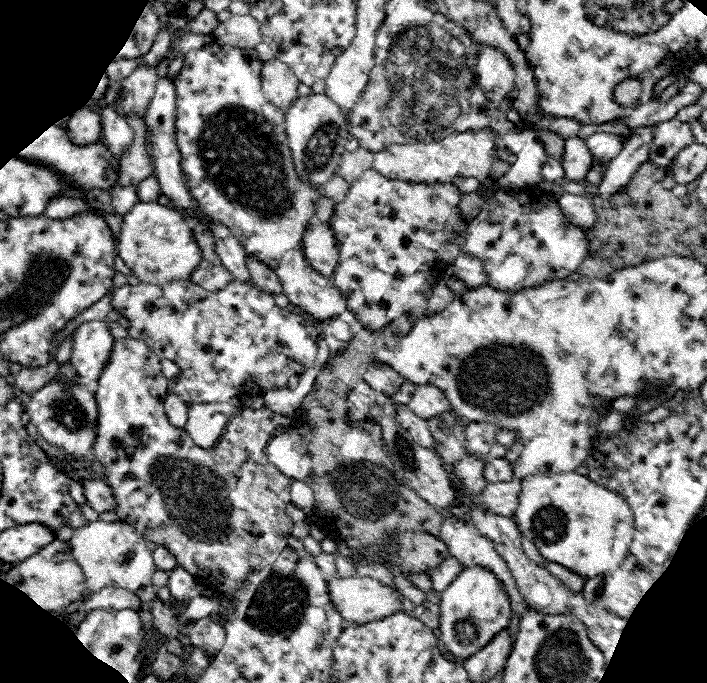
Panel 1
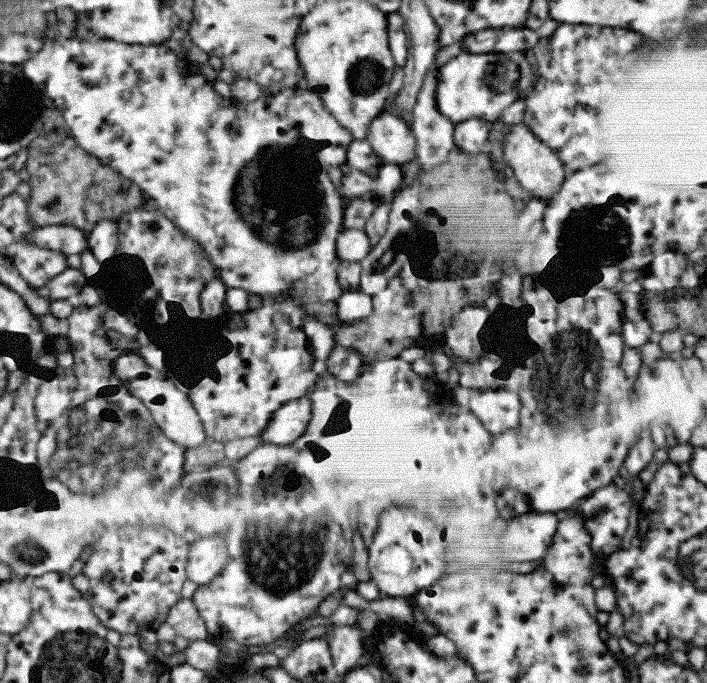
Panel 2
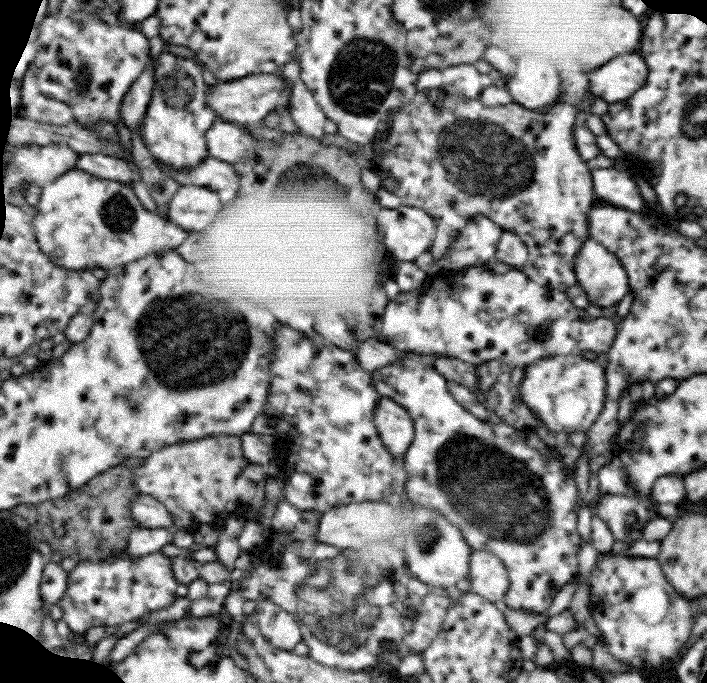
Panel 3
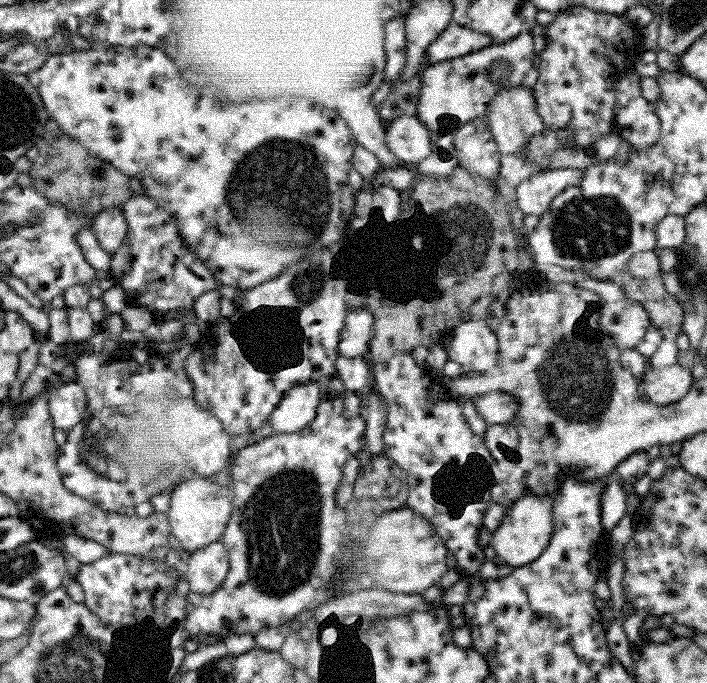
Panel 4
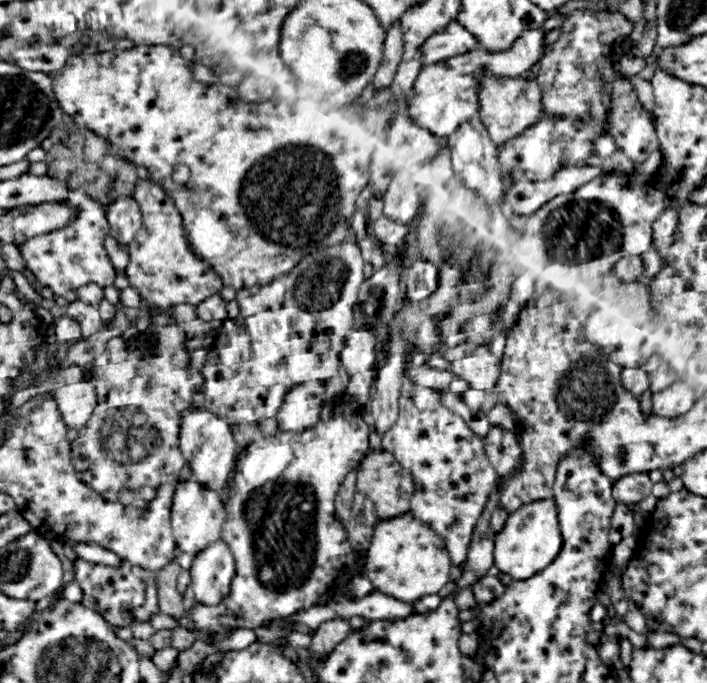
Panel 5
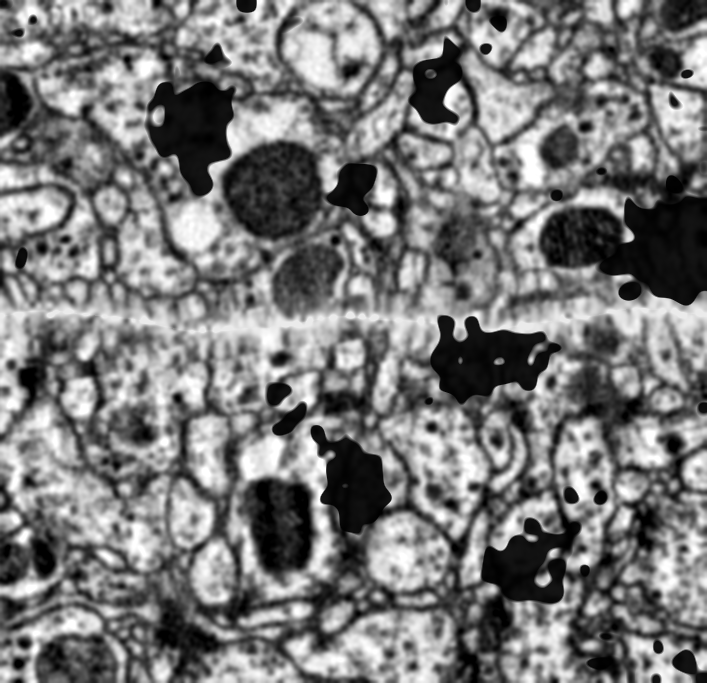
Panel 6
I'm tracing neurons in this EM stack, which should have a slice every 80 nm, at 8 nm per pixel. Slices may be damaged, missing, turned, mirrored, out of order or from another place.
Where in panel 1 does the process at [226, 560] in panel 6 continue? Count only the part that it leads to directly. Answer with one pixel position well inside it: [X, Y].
[280, 85]

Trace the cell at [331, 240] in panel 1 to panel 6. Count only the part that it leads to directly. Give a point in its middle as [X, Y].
[297, 396]

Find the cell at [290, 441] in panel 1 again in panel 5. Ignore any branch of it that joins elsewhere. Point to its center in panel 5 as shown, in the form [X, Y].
[481, 370]

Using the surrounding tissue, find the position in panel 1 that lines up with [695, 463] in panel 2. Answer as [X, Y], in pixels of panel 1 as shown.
[49, 526]

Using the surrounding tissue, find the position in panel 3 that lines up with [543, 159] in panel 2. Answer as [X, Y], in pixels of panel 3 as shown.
[271, 86]

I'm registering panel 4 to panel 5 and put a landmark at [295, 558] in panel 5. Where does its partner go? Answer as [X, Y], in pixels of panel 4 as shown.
[293, 554]

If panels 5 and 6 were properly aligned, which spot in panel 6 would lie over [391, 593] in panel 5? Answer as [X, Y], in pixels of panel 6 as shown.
[389, 587]

